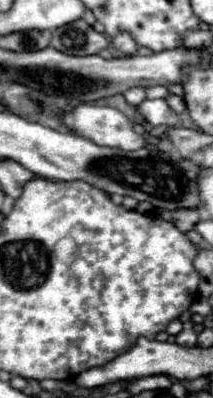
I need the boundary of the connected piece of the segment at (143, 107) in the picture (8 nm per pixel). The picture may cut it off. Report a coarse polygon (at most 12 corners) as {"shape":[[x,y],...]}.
{"shape":[[144,99],[136,107],[150,125],[176,125],[166,99]]}

